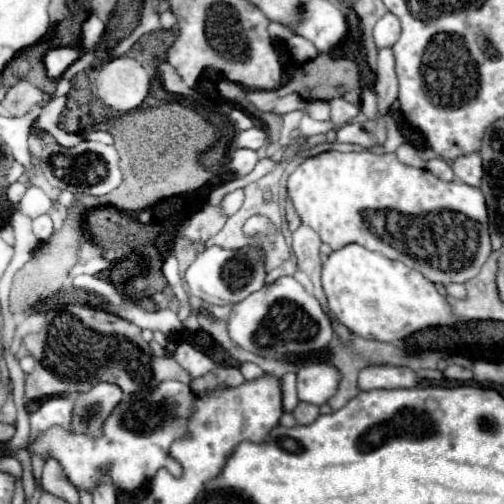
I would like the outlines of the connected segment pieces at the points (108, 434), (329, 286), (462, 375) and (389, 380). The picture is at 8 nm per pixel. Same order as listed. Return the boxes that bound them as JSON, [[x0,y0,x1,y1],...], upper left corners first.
[[30,380,194,492],[322,244,454,342],[444,364,474,380],[358,366,418,390]]

